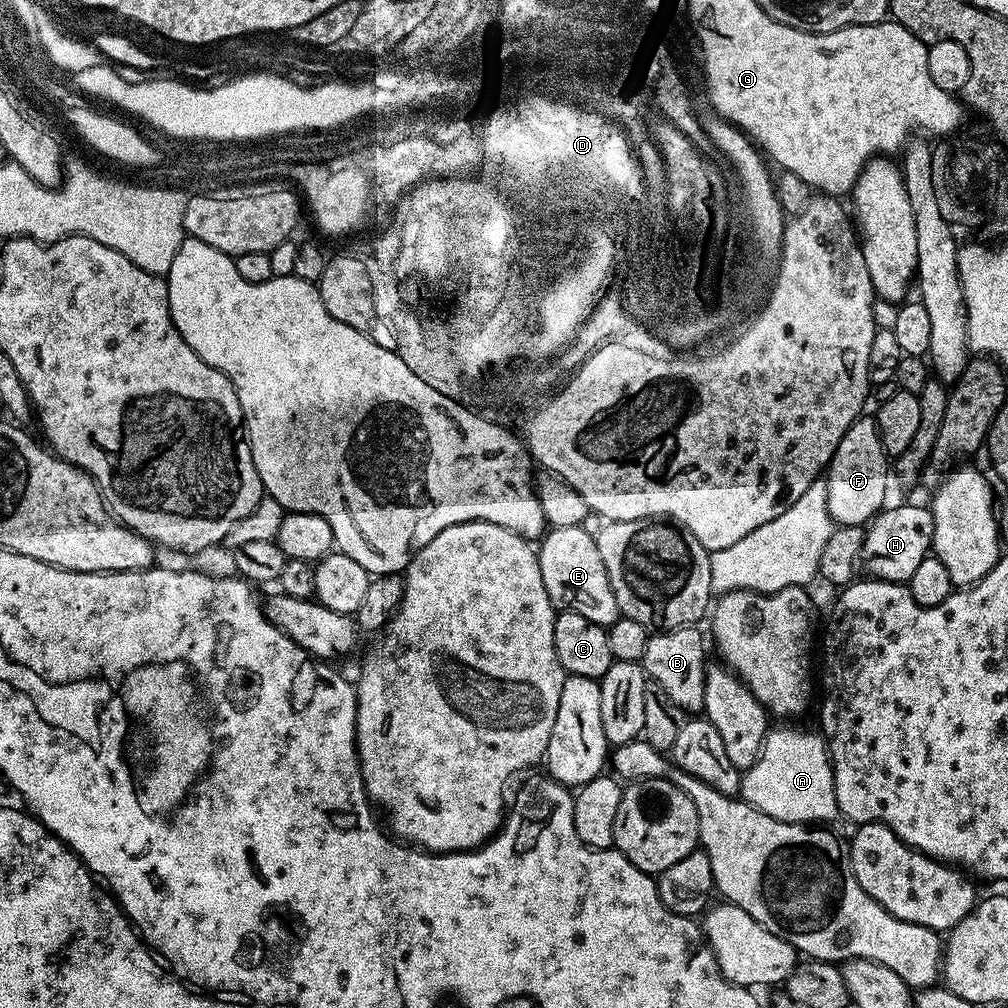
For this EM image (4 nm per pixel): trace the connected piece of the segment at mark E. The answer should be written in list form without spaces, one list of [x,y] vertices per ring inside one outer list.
[[[579,526],[579,527],[575,527],[575,528],[555,528],[555,527],[553,527],[551,530],[545,531],[542,539],[539,541],[539,544],[538,544],[540,569],[542,570],[542,583],[546,585],[546,594],[550,594],[550,602],[552,603],[553,608],[555,608],[557,610],[563,610],[566,612],[573,612],[574,614],[582,614],[582,618],[590,618],[590,622],[594,622],[598,626],[602,626],[603,628],[607,629],[610,625],[612,625],[612,623],[615,620],[621,619],[620,607],[618,606],[618,598],[614,598],[614,590],[610,586],[610,574],[606,574],[606,566],[602,566],[602,554],[598,554],[598,546],[596,545],[595,535],[593,535],[593,533],[591,531],[588,533],[586,529],[587,529],[587,527],[584,527],[584,526]]]

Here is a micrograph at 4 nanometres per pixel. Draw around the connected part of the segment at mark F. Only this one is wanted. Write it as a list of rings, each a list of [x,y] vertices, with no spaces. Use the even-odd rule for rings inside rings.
[[[861,418],[853,422],[850,430],[846,430],[842,442],[838,442],[826,469],[828,480],[824,484],[824,507],[830,510],[837,525],[846,528],[867,525],[885,507],[888,468],[890,472],[890,457],[880,441],[875,419]]]

